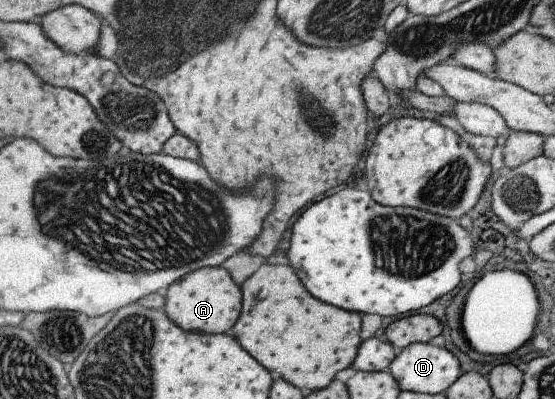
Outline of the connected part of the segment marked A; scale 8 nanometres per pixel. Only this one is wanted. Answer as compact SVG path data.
M205 267L195 273L189 273L175 285L171 285L171 289L167 293L167 301L165 301L165 309L171 317L171 321L175 321L177 325L187 331L193 333L199 331L199 333L207 333L207 335L209 335L209 331L211 333L229 331L237 323L237 319L241 315L241 307L243 307L241 286L233 281L229 271L223 267Z

